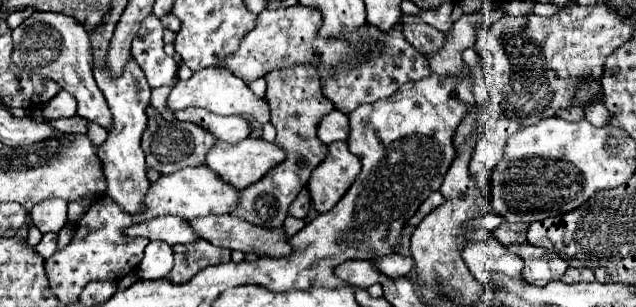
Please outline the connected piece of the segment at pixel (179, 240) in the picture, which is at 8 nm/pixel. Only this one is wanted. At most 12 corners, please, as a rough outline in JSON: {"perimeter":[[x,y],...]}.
{"perimeter":[[157,216],[127,228],[129,236],[193,244],[197,232],[179,216]]}

